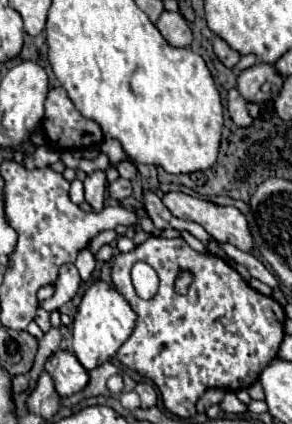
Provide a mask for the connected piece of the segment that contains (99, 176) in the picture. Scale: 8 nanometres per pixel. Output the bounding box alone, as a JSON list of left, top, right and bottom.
[84,171,106,211]

